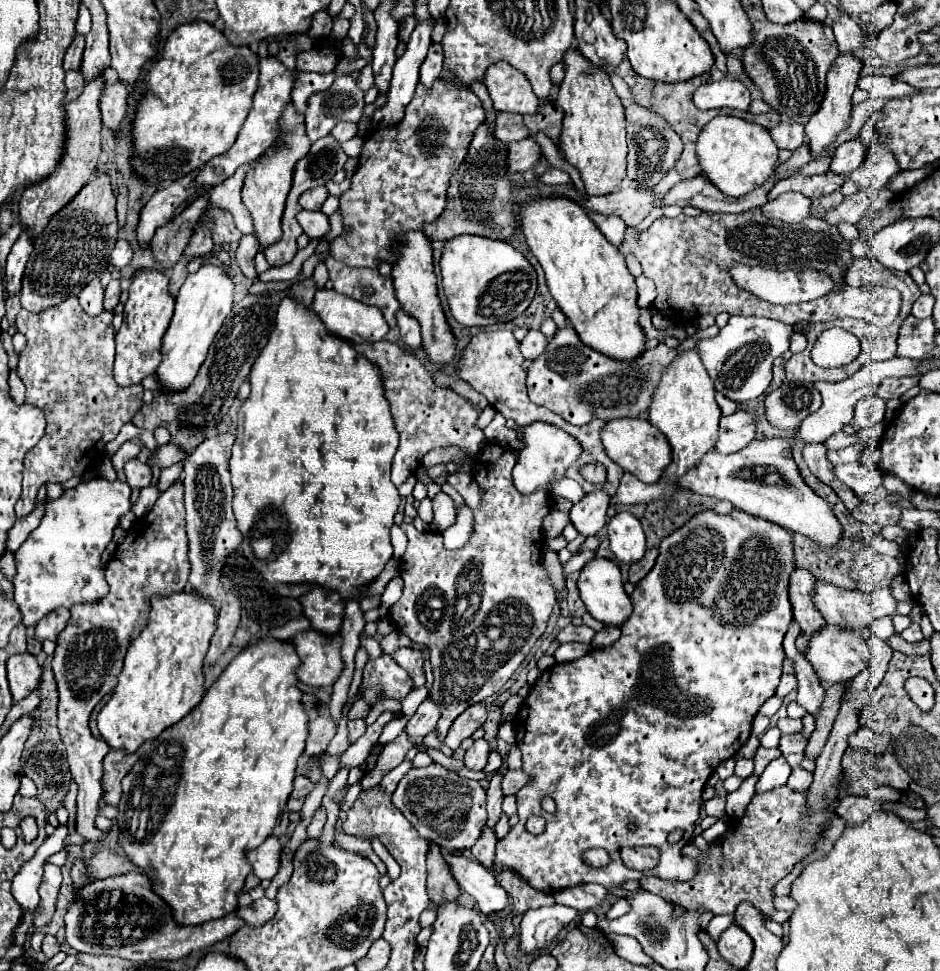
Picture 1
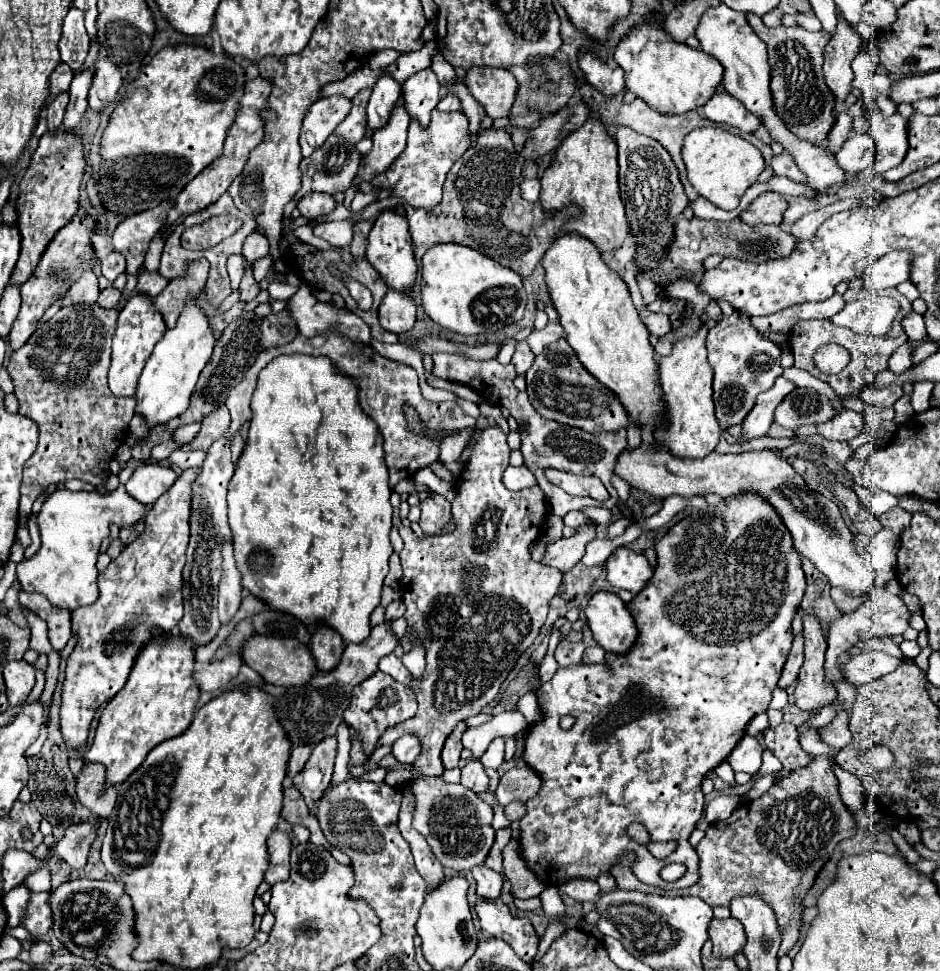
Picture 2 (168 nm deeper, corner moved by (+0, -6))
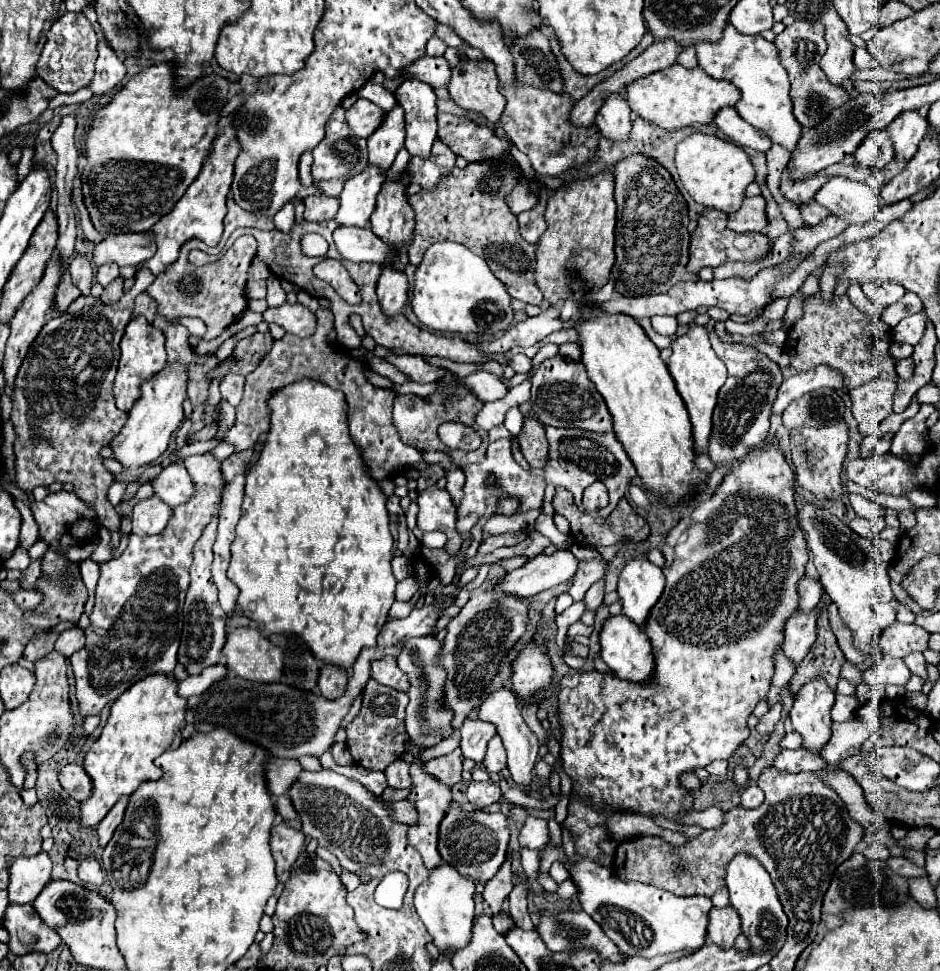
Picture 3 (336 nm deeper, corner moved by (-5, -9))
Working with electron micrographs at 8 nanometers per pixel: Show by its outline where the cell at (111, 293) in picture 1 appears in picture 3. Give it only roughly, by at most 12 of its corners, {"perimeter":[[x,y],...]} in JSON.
{"perimeter":[[123,278],[111,282],[101,302],[117,302],[123,296]]}

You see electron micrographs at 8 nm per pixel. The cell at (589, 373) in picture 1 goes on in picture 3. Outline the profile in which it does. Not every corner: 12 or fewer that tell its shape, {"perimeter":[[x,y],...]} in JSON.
{"perimeter":[[563,354],[539,366],[541,424],[613,432],[585,366]]}

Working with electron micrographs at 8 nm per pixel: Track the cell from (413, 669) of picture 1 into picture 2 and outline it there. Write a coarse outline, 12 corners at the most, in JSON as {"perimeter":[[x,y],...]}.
{"perimeter":[[388,655],[378,669],[394,681],[408,685],[412,675],[396,655]]}

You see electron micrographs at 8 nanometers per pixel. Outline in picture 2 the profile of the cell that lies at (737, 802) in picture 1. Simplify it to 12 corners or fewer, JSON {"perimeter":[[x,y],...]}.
{"perimeter":[[750,735],[734,747],[728,763],[754,775],[762,765],[762,747]]}

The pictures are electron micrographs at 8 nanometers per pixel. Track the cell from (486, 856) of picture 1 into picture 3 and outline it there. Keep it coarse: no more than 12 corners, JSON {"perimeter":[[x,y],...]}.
{"perimeter":[[493,914],[493,926],[499,934],[513,926],[509,914]]}

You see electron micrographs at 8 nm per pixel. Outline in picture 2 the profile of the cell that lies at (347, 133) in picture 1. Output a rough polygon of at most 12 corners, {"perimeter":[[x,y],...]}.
{"perimeter":[[362,89],[352,99],[352,109],[336,135],[358,143],[366,133],[364,107],[370,89]]}

